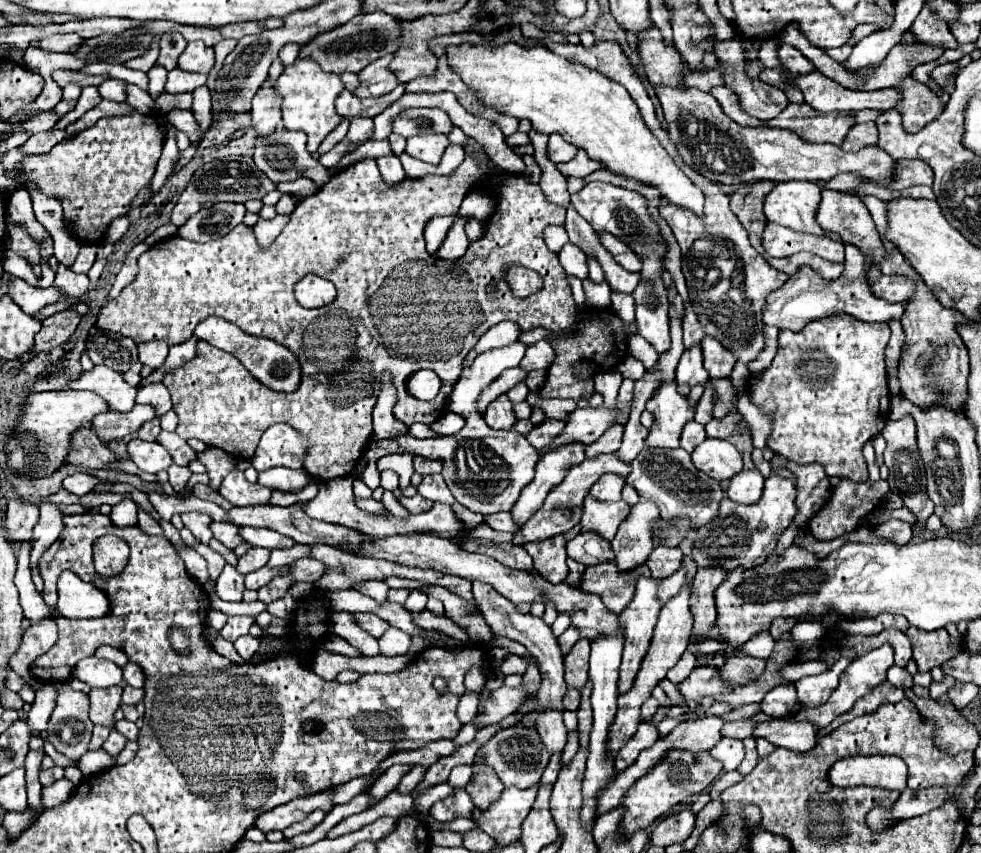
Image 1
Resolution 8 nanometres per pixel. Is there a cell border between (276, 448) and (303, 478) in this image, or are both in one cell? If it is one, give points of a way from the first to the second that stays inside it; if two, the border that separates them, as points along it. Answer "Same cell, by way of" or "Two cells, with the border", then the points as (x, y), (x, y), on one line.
Two cells, with the border (259, 472), (263, 472), (267, 469), (272, 469), (275, 467), (288, 467), (289, 469), (296, 470), (304, 469)

